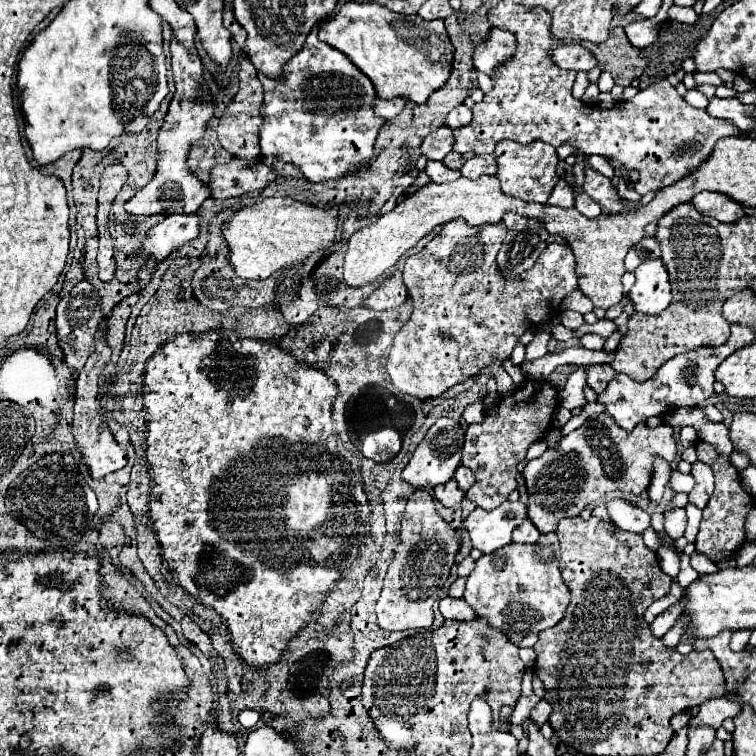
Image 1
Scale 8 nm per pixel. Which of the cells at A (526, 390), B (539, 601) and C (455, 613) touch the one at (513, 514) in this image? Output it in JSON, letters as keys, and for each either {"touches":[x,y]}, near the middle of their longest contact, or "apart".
{"A":{"touches":[492,509]},"B":{"touches":[499,548]},"C":"apart"}

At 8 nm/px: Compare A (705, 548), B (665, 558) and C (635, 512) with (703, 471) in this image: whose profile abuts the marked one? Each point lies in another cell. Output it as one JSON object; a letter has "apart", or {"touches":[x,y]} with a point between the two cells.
{"A":{"touches":[713,477]},"B":"apart","C":"apart"}

